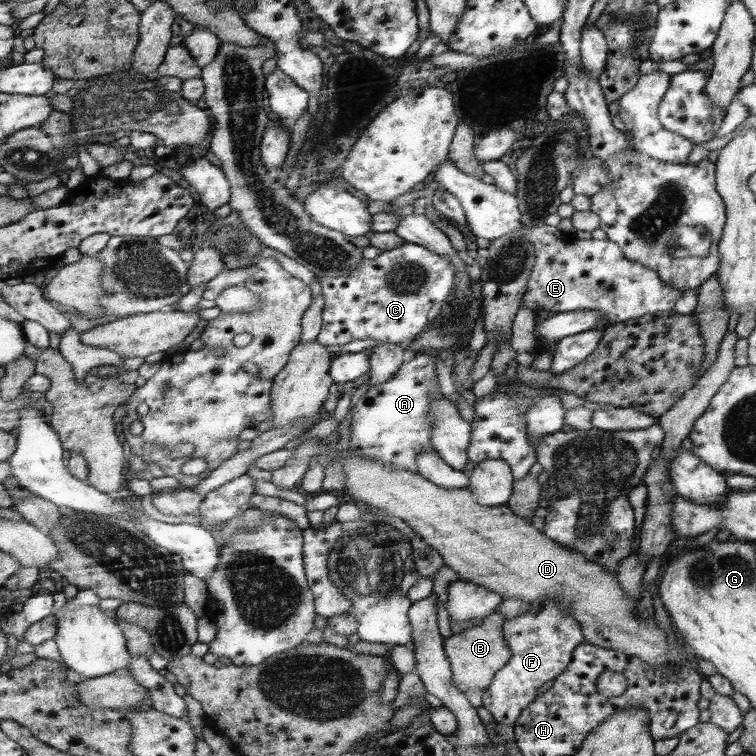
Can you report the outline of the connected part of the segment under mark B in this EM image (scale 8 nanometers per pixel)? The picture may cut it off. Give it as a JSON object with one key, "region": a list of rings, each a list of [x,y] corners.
{"region":[[[499,607],[495,608],[494,614],[482,619],[480,626],[453,634],[443,641],[445,655],[453,672],[453,685],[464,694],[475,688],[486,690],[494,682],[495,675],[511,660],[511,649],[502,630],[506,619],[498,612]]]}

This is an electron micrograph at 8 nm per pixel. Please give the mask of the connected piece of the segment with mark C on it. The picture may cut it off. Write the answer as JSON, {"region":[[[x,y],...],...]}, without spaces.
{"region":[[[405,242],[400,248],[382,251],[376,258],[365,258],[350,274],[338,277],[318,277],[324,295],[323,323],[317,342],[339,349],[354,340],[374,339],[406,345],[428,326],[438,310],[446,310],[456,288],[455,265],[447,257],[432,252],[420,244]]]}

